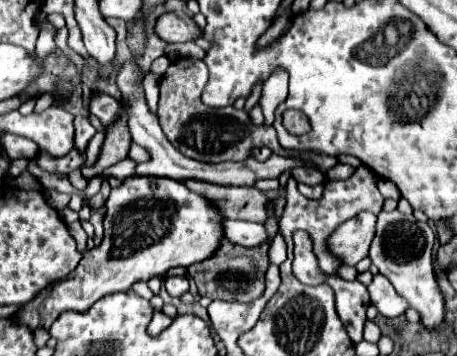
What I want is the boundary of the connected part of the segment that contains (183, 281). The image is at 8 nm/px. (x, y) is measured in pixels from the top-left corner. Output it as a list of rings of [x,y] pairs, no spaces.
[[[179,275],[179,277],[169,277],[165,281],[165,289],[171,297],[181,297],[183,293],[189,291],[189,281],[185,275]]]

